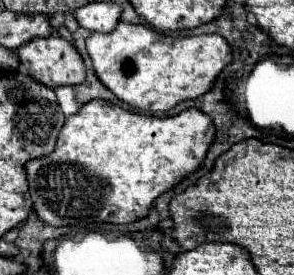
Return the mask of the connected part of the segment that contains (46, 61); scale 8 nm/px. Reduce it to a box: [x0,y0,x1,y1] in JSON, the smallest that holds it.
[17,36,87,88]

